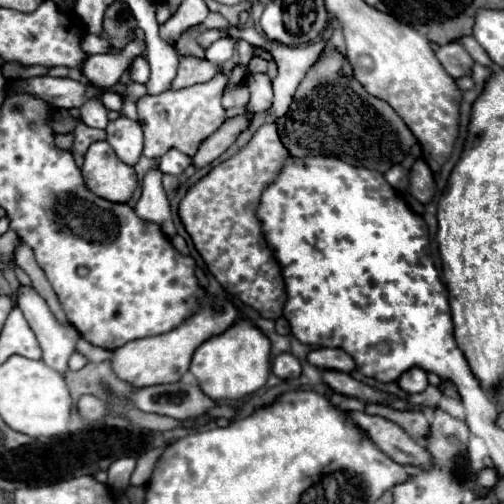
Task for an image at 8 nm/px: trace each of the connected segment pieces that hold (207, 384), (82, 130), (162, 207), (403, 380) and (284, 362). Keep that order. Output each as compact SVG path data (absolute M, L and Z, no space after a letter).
M241 320L231 326L225 334L213 336L203 342L191 360L189 372L197 378L205 396L213 402L227 402L227 400L241 400L247 394L253 394L261 386L265 386L269 376L269 340L263 336L259 328L251 322Z
M81 122L73 132L75 132L75 144L73 144L73 150L79 150L81 154L85 154L87 148L89 148L93 142L105 140L105 130L89 128L89 126L85 126L83 122Z
M151 170L143 178L141 198L135 206L135 214L145 222L157 224L161 228L161 232L165 234L165 238L173 238L175 236L175 226L173 226L167 194L161 186L161 176L163 176L161 170Z
M411 368L405 374L401 374L397 384L405 394L417 394L423 392L429 382L427 382L427 374L421 368Z
M281 352L273 360L273 374L277 378L281 378L281 380L297 378L301 374L301 364L299 364L299 360L291 352Z

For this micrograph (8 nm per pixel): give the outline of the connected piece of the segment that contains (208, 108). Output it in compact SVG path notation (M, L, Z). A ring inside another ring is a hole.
M217 74L205 84L195 84L183 90L167 90L161 94L145 94L137 100L139 122L145 132L145 150L147 158L161 158L169 148L177 148L187 156L197 154L201 142L209 138L223 122L225 110L221 106L221 96L227 86L227 74Z

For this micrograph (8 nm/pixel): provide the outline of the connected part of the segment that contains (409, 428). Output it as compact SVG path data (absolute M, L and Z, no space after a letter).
M371 402L365 408L367 414L377 414L383 418L389 418L393 422L397 422L409 436L425 436L429 432L429 422L427 416L421 410L395 410L387 404L379 404L379 402Z

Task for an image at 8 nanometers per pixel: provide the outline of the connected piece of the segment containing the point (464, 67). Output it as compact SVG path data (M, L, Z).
M451 42L451 44L441 46L437 50L437 58L453 78L469 76L473 70L473 58L459 42Z

